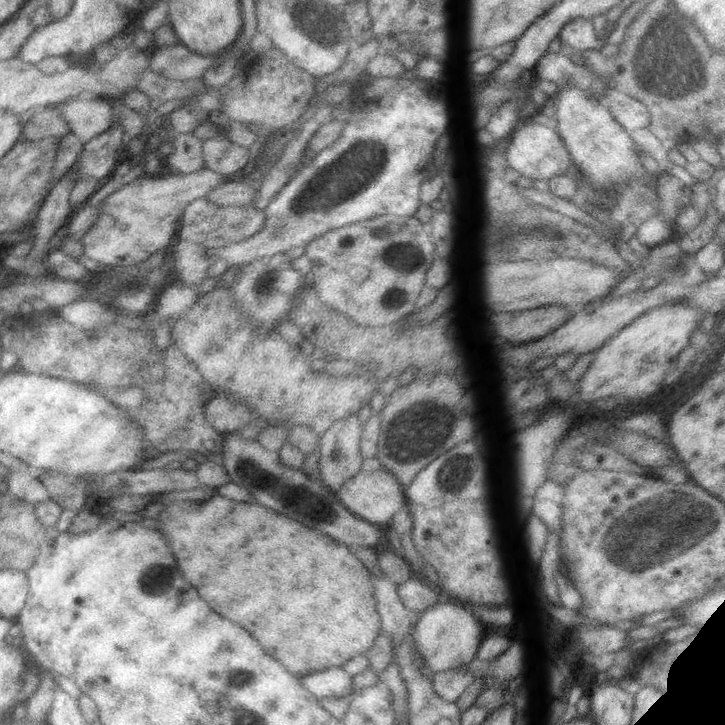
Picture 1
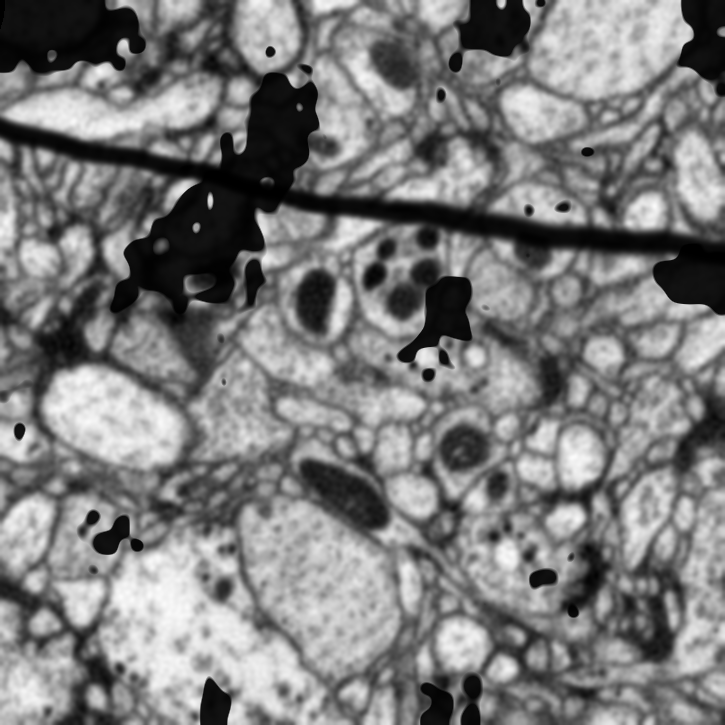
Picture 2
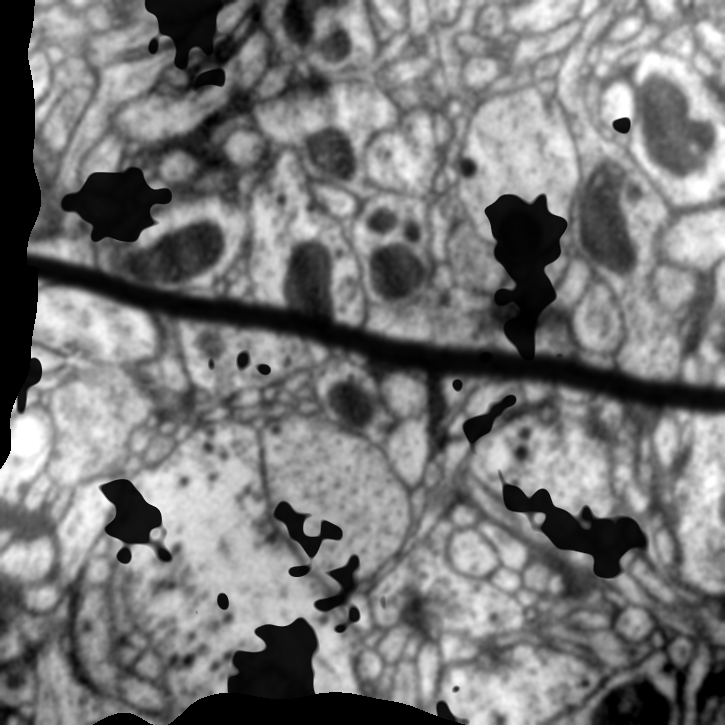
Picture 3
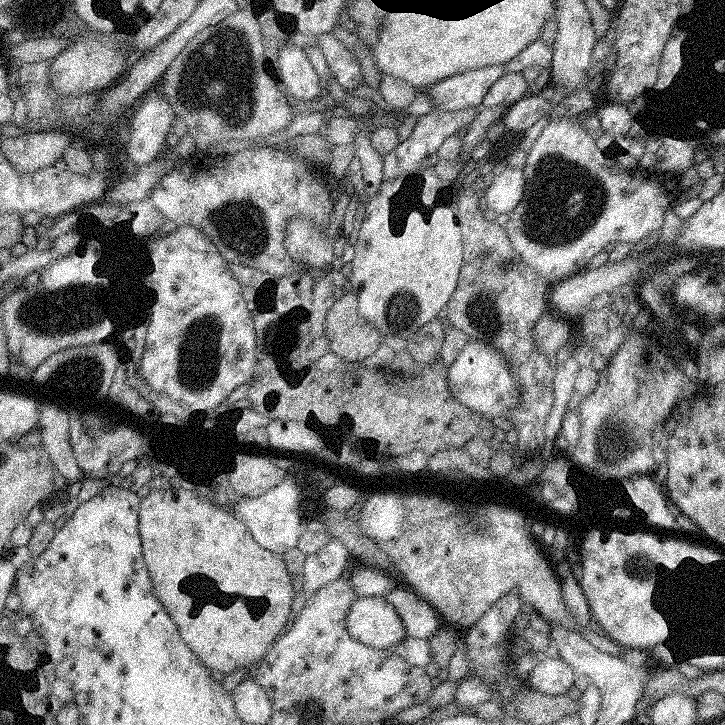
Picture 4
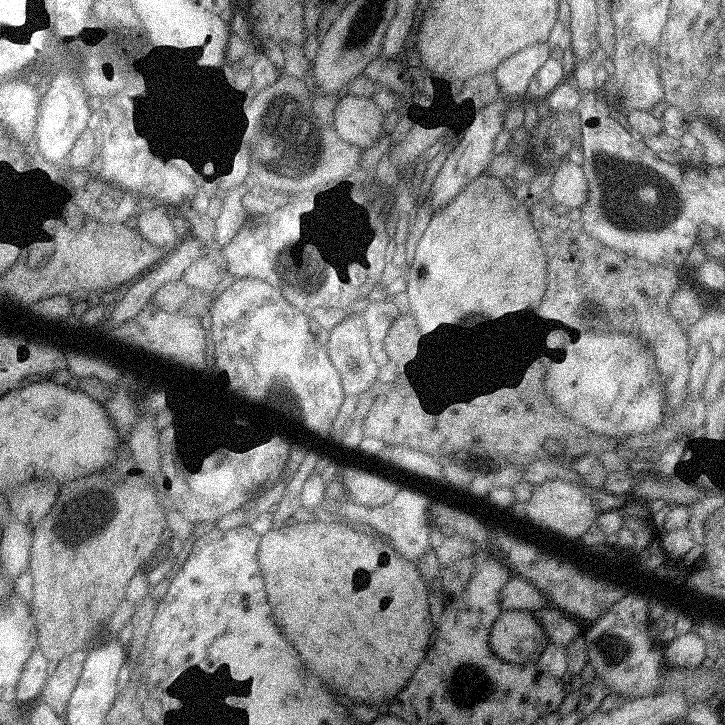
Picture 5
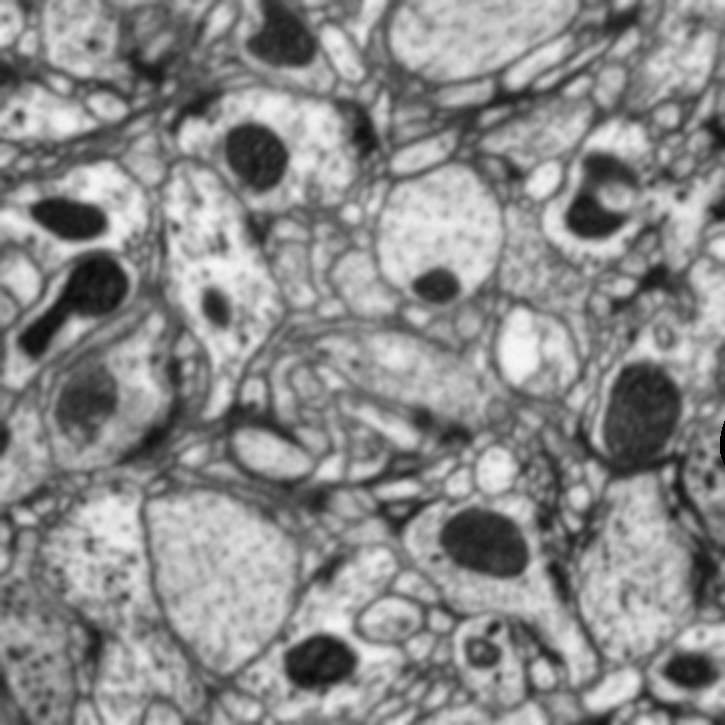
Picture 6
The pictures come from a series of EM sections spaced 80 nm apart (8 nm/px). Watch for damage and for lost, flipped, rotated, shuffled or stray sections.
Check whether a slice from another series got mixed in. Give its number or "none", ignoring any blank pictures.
none

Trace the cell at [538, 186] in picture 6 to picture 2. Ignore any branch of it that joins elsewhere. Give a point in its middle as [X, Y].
[646, 218]

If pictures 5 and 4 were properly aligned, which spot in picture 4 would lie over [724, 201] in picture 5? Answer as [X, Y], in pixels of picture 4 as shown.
[641, 211]

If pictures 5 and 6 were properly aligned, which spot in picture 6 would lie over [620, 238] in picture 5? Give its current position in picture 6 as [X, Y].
[570, 239]

